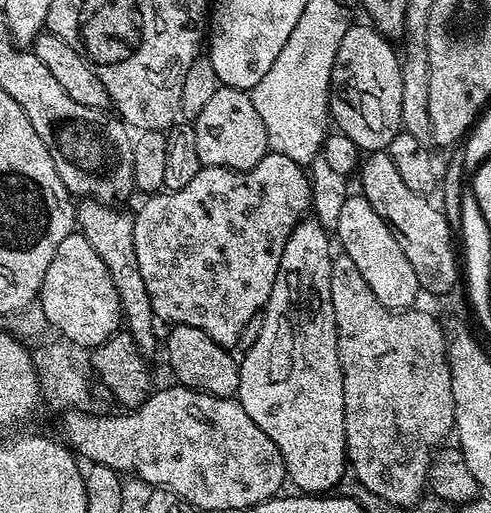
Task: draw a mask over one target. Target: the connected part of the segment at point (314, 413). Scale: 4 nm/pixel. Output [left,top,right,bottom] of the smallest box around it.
[237,217,348,496]

